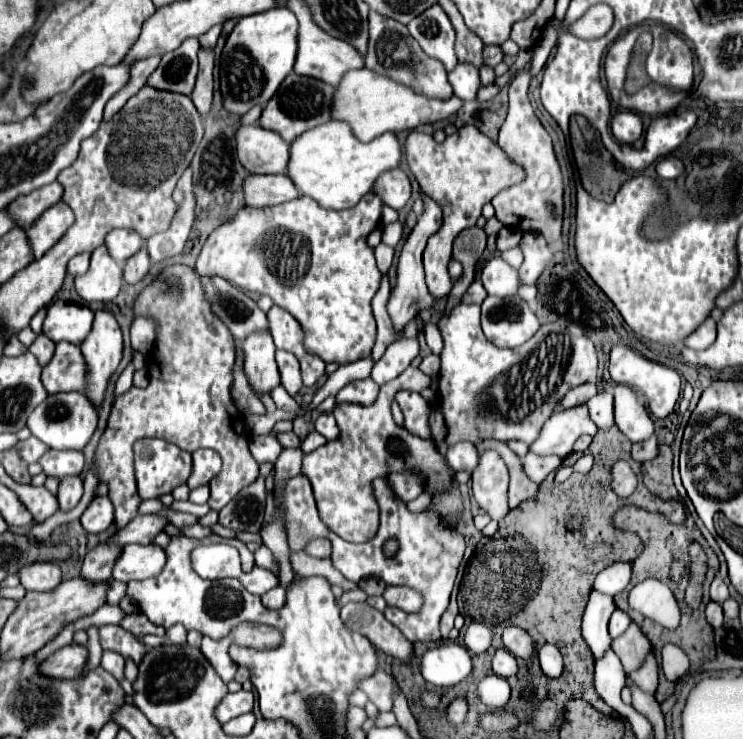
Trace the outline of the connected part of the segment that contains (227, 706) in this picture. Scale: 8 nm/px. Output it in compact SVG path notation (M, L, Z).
M249 691L227 693L217 707L217 719L221 723L227 723L229 719L239 717L249 711L253 711L253 693L249 693Z

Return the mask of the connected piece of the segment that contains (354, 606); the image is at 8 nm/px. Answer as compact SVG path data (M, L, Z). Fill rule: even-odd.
M347 603L341 607L341 619L351 631L363 633L379 651L391 655L399 661L409 661L413 657L413 643L385 619L385 615L367 603Z

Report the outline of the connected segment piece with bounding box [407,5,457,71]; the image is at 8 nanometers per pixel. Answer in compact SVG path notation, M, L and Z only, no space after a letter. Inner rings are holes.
M433 5L417 15L407 25L407 29L429 57L439 59L447 71L453 71L453 67L457 65L455 31L447 13L439 5Z

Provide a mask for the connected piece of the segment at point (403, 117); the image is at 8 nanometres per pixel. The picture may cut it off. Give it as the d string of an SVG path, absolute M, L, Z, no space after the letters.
M363 67L357 71L347 71L341 77L341 83L337 85L337 95L333 95L333 119L347 121L357 139L371 141L387 131L391 133L411 131L421 123L449 119L461 109L461 105L463 101L457 99L455 95L445 103L439 99L427 99L423 95L417 95L413 89L403 87L401 83L395 83Z

